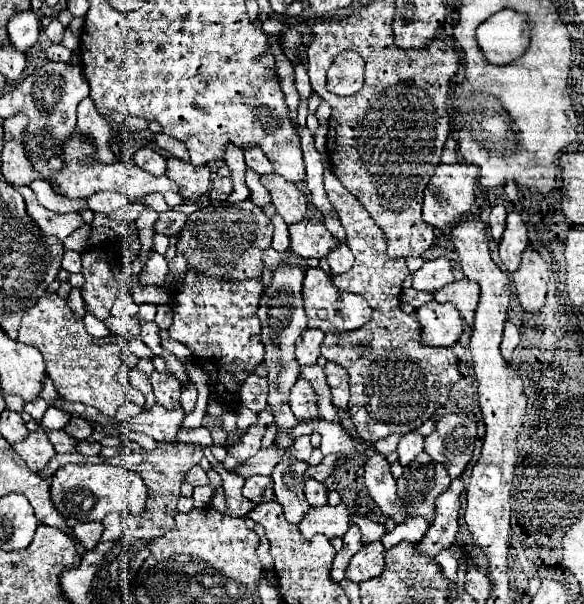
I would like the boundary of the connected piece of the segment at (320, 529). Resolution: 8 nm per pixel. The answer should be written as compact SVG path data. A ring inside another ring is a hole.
M340 502L338 506L320 506L310 508L306 518L300 522L300 532L304 538L312 538L314 534L324 534L328 538L344 536L350 528L350 510Z

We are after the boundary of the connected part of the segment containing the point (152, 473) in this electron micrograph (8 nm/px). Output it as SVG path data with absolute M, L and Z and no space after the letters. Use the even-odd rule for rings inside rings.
M158 442L158 446L150 452L148 450L125 452L106 458L105 463L107 464L122 466L140 474L140 478L144 480L144 484L148 488L148 500L144 506L144 514L140 516L140 520L136 520L136 522L140 522L140 526L134 528L138 536L142 536L146 540L154 540L154 538L160 538L162 534L166 534L170 530L170 526L174 526L174 514L176 514L176 502L180 498L180 486L186 478L186 472L192 466L196 466L202 458L204 458L204 452L200 446L182 444L182 442Z

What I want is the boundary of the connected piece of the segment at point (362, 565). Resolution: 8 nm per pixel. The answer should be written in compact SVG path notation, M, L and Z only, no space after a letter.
M372 542L360 548L358 554L352 556L348 568L346 568L346 578L360 584L370 578L378 578L384 572L384 546L382 542Z

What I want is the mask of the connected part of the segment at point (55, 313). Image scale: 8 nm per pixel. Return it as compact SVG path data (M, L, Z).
M56 294L42 296L34 308L24 314L18 340L32 342L42 352L46 372L64 400L94 406L108 418L114 418L118 408L126 402L126 392L118 376L120 346L114 342L94 344L96 340L84 330L84 322L78 320L70 312L66 300L56 298Z

